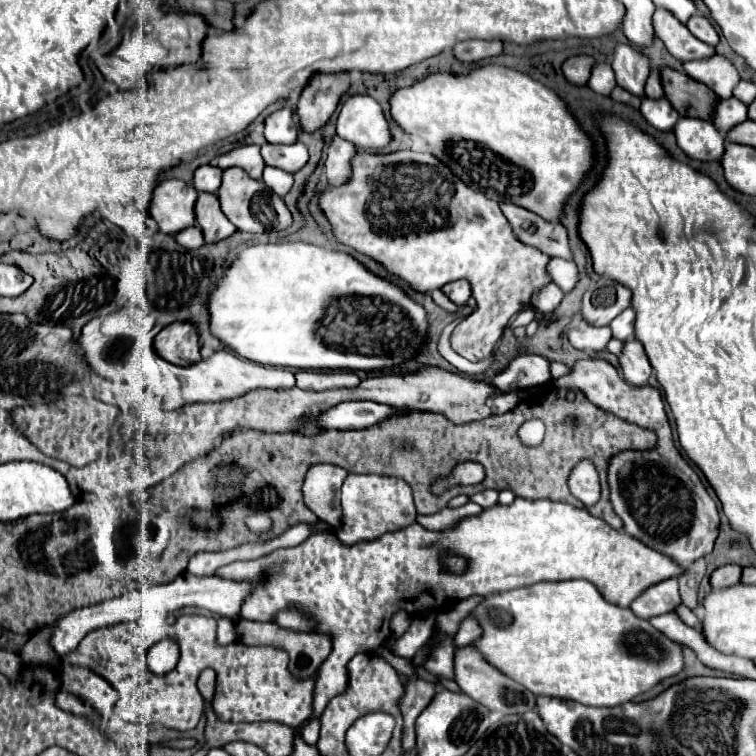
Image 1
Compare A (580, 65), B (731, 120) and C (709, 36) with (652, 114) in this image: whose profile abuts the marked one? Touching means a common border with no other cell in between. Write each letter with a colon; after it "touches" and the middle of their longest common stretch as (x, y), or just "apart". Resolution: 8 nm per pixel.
A: apart
B: apart
C: apart

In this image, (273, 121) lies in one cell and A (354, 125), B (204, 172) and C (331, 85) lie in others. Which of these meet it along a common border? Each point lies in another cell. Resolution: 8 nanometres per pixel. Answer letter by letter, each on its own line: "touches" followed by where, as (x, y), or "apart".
A: apart
B: apart
C: touches (296, 120)

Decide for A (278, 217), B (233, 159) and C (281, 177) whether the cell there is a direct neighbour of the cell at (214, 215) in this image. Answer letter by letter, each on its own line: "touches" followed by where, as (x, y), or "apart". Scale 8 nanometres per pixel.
A: touches (225, 214)
B: apart
C: apart

